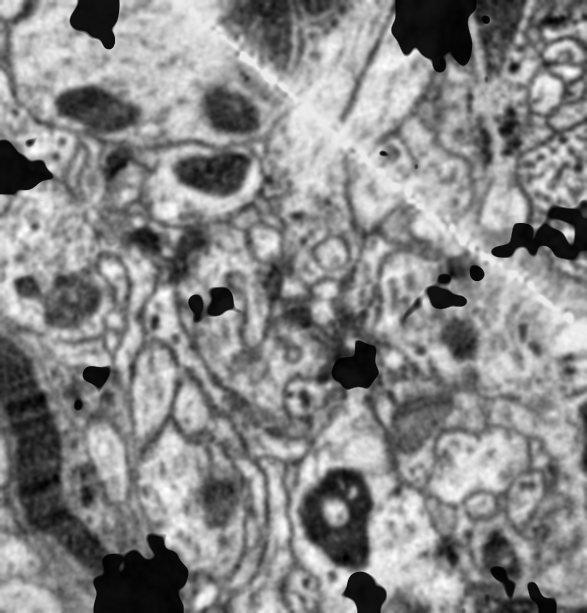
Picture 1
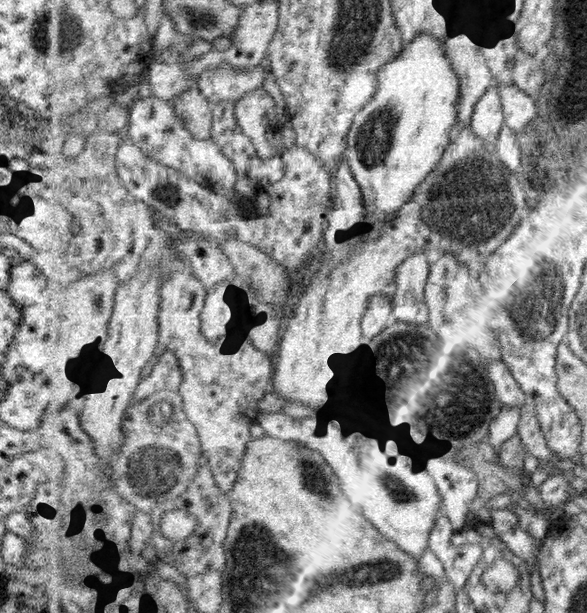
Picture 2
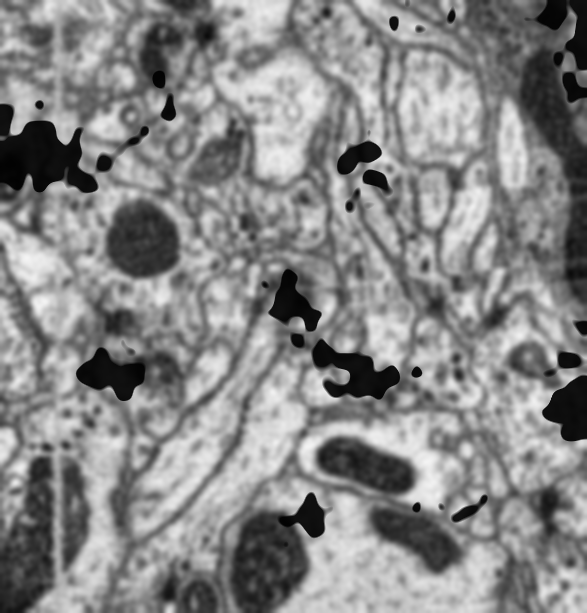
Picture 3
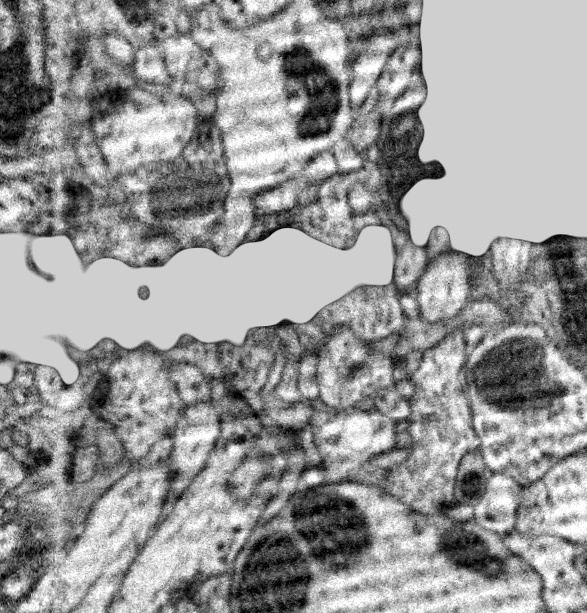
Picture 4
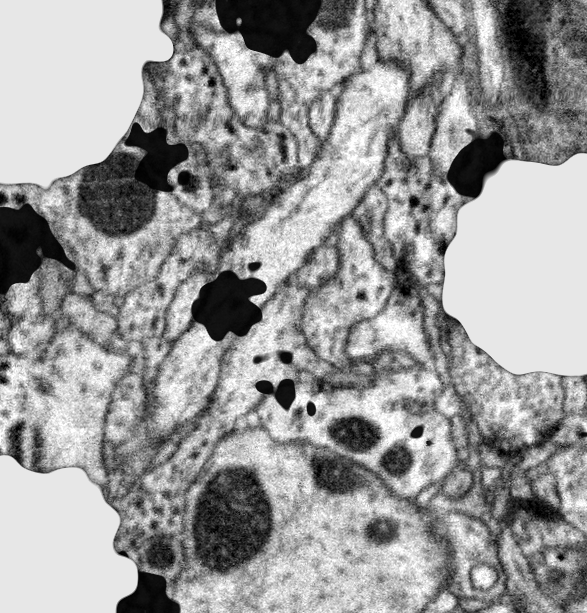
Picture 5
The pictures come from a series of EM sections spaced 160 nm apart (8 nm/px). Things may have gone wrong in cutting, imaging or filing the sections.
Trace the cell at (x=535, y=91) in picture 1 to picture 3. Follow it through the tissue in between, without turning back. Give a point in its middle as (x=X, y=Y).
(x=4, y=441)

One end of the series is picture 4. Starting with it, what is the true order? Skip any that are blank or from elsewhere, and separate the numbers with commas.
4, 1, 3, 5, 2

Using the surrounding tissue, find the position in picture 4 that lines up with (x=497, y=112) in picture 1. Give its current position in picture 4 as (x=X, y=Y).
(x=50, y=449)

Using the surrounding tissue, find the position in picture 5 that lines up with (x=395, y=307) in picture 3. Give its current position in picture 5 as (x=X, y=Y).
(x=368, y=267)

